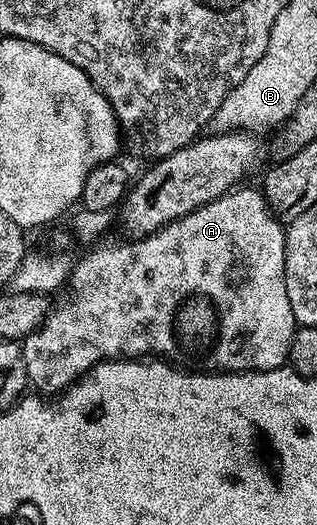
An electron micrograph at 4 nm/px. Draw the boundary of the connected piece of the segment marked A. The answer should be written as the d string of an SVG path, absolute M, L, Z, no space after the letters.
M236 188L222 194L217 200L189 212L176 222L162 226L157 232L148 234L146 238L115 242L112 246L96 245L83 259L74 263L69 287L71 286L71 302L63 302L48 313L47 321L39 329L22 339L23 367L27 373L28 383L36 386L43 396L55 396L78 382L88 374L98 362L109 362L112 358L138 358L140 360L166 360L172 364L196 362L196 367L207 372L238 372L241 370L278 370L288 365L289 344L293 344L293 336L297 323L293 316L293 308L289 304L289 292L285 292L285 244L287 231L284 223L267 209L267 202L258 189L243 190Z

